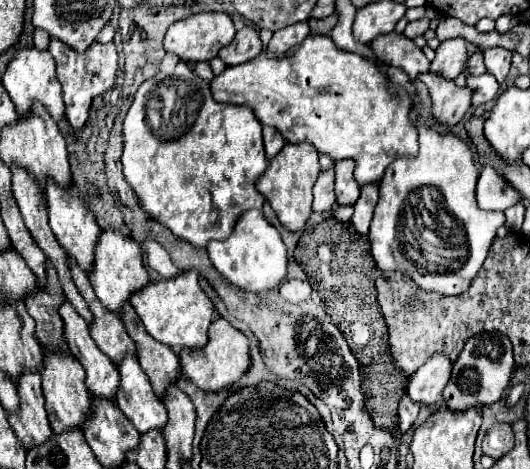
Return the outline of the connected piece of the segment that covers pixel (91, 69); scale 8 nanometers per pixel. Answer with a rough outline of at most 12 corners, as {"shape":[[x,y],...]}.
{"shape":[[51,40],[67,122],[85,126],[93,98],[115,88],[117,46],[75,56]]}

